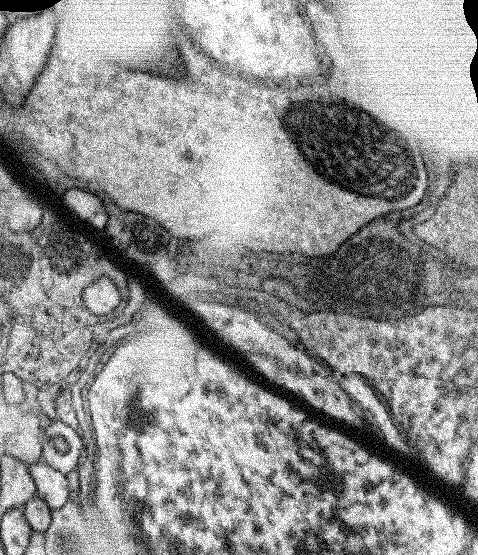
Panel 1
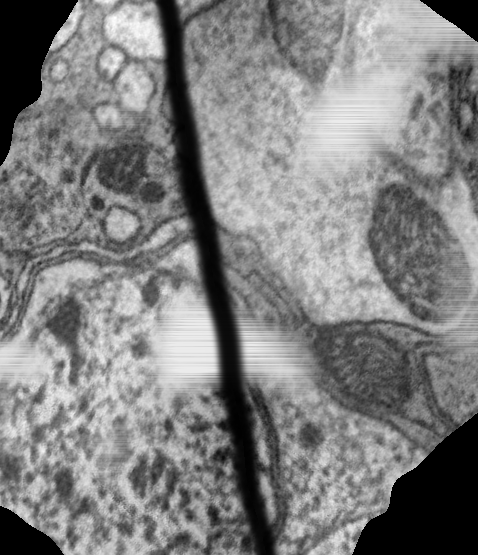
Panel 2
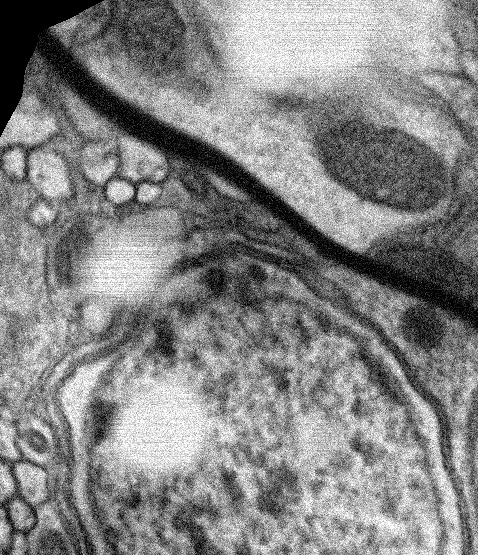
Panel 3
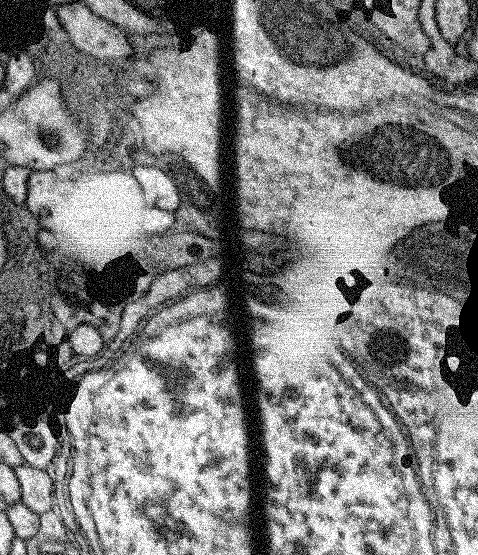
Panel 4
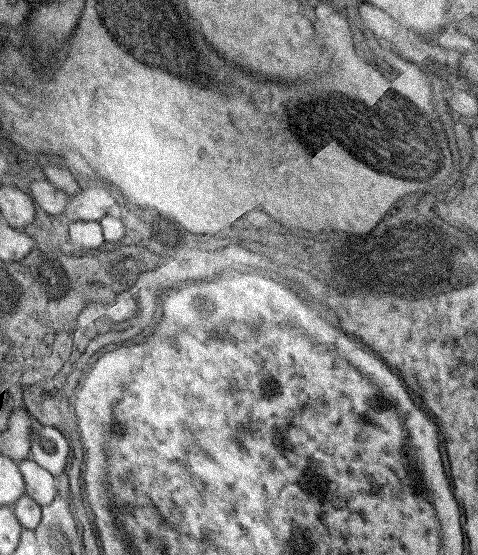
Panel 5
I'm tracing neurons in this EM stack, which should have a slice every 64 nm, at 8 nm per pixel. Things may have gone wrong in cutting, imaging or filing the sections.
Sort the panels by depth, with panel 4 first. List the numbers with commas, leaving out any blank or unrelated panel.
4, 3, 2, 1, 5

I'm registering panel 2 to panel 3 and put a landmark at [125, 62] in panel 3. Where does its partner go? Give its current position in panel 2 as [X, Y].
[273, 31]

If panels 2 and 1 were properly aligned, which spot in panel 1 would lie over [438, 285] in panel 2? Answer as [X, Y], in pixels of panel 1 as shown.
[395, 166]

